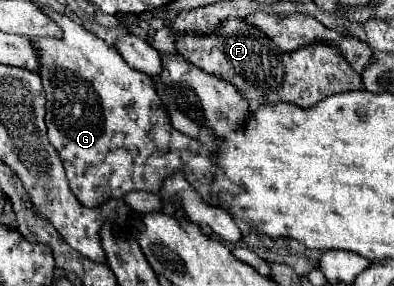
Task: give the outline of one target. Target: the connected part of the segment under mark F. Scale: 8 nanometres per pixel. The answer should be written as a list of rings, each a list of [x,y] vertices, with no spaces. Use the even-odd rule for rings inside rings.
[[[227,19],[211,35],[177,37],[179,53],[193,65],[213,73],[237,87],[249,101],[293,103],[309,109],[329,95],[343,91],[363,91],[361,75],[343,59],[339,47],[331,43],[311,43],[293,53],[283,53],[271,39],[243,19]]]

